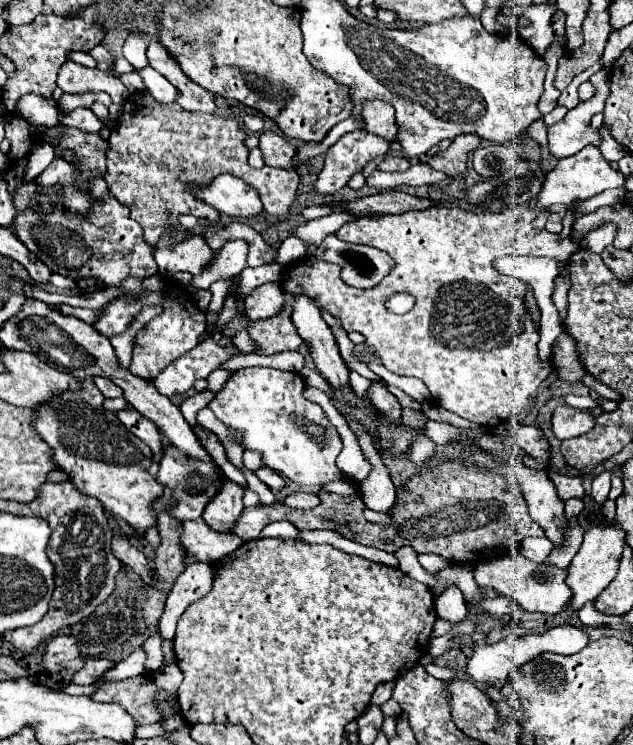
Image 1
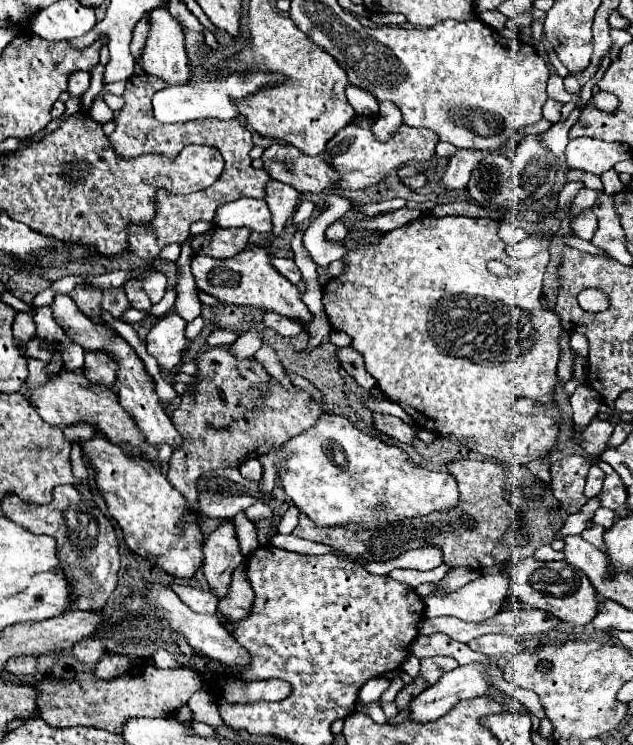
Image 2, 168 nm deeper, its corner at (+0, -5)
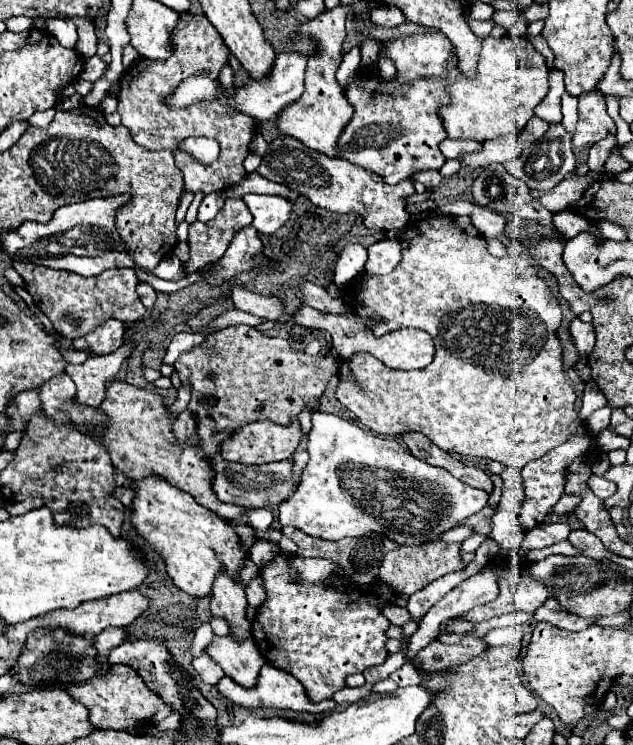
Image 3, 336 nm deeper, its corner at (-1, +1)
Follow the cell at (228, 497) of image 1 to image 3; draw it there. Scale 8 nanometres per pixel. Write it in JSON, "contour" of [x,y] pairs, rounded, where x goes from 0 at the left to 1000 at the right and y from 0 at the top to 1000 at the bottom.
{"contour":[[[348,768],[338,779],[332,795],[332,816],[338,827],[354,827],[367,835],[367,854],[370,856],[395,856],[395,832],[385,830],[392,808],[385,797],[385,787],[370,781],[360,768]]]}

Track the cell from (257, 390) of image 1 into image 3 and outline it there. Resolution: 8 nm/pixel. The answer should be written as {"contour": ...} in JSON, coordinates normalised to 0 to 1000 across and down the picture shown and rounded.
{"contour":[[[496,556],[496,572],[487,583],[487,609],[490,620],[480,628],[468,663],[442,677],[442,703],[468,706],[499,722],[537,725],[547,719],[581,719],[597,714],[616,719],[626,730],[664,733],[689,725],[692,717],[717,709],[730,695],[758,687],[771,677],[771,663],[765,658],[742,655],[708,631],[660,617],[632,596],[632,591],[594,585],[528,556]]]}

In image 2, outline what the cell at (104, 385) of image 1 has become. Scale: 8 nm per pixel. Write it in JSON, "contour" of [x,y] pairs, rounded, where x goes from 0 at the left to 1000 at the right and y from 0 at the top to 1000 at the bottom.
{"contour":[[[134,472],[134,505],[144,513],[179,518],[185,507],[185,486],[172,478],[172,472]]]}

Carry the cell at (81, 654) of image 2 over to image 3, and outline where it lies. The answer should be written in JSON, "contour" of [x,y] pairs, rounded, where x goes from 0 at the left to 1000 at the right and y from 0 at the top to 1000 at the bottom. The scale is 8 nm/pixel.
{"contour":[[[167,843],[164,848],[158,848],[155,854],[148,854],[148,870],[155,875],[155,881],[171,881],[177,870],[183,870],[186,864],[193,864],[199,859],[196,843]]]}

